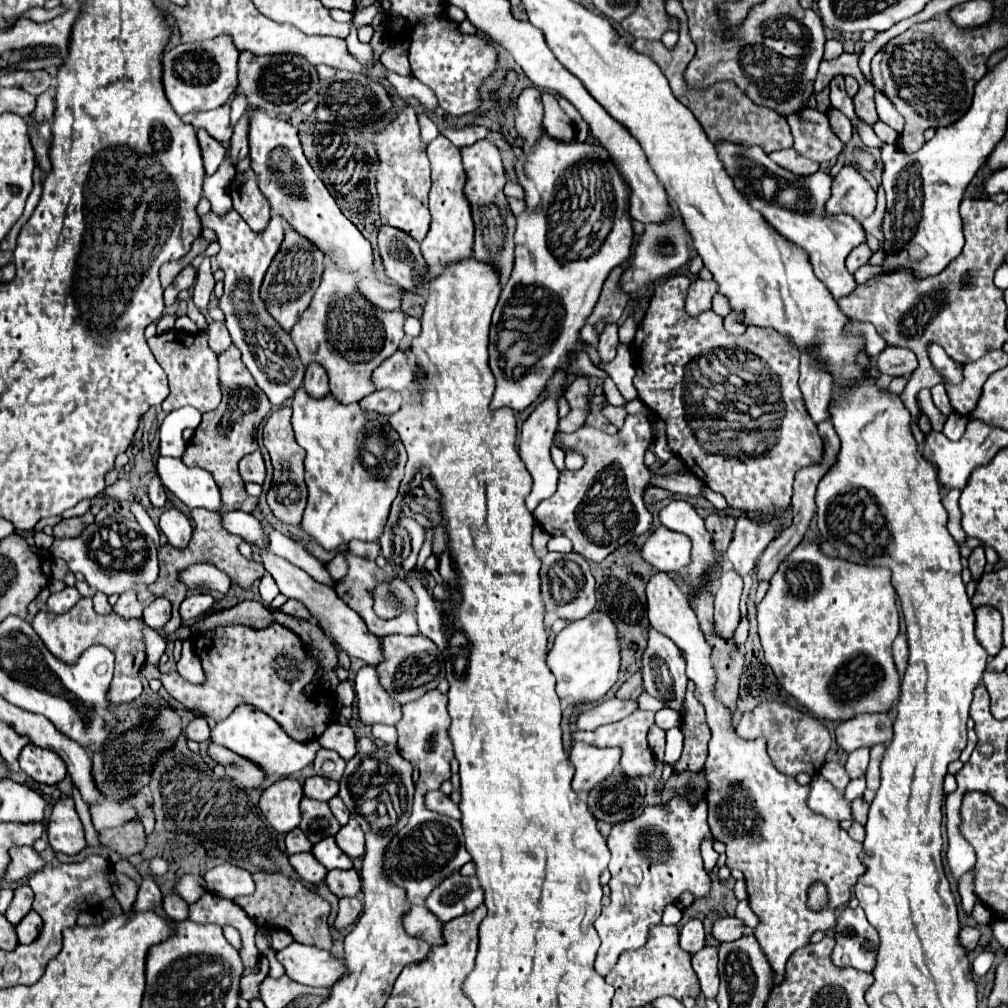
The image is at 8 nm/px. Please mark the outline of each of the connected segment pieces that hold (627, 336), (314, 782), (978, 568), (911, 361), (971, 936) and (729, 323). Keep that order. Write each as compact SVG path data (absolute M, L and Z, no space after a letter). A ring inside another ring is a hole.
M631 314L627 320L619 326L619 341L623 344L631 344L635 338L638 324L635 322L634 315Z
M311 776L303 784L305 796L313 798L313 800L321 800L321 802L331 800L337 794L337 790L339 790L339 784L335 780L321 778L321 776Z
M977 546L969 556L969 570L975 580L983 574L983 568L985 568L985 550L983 546Z
M887 346L877 356L877 368L881 374L889 376L909 376L917 368L917 358L909 348Z
M965 926L965 928L961 928L961 932L959 932L959 944L969 952L969 950L973 950L973 948L977 946L979 936L981 936L981 934L979 934L977 928Z
M731 311L724 319L724 326L727 332L739 335L745 332L746 326L742 323L743 313L736 313Z

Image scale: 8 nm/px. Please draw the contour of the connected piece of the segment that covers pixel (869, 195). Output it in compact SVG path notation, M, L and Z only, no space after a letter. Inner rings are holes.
M843 166L833 178L831 198L825 204L827 214L851 214L857 220L865 220L875 212L877 192L853 166Z

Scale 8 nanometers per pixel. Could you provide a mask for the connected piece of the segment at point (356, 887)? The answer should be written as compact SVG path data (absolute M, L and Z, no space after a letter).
M329 870L325 884L337 898L353 898L361 890L359 874L351 870Z

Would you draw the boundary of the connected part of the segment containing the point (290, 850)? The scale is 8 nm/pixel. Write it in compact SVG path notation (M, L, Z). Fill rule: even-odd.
M295 828L295 830L291 830L287 836L285 836L285 844L287 844L287 854L291 856L291 854L299 854L299 852L309 852L311 850L311 842L309 842L309 838L299 830L299 828Z

